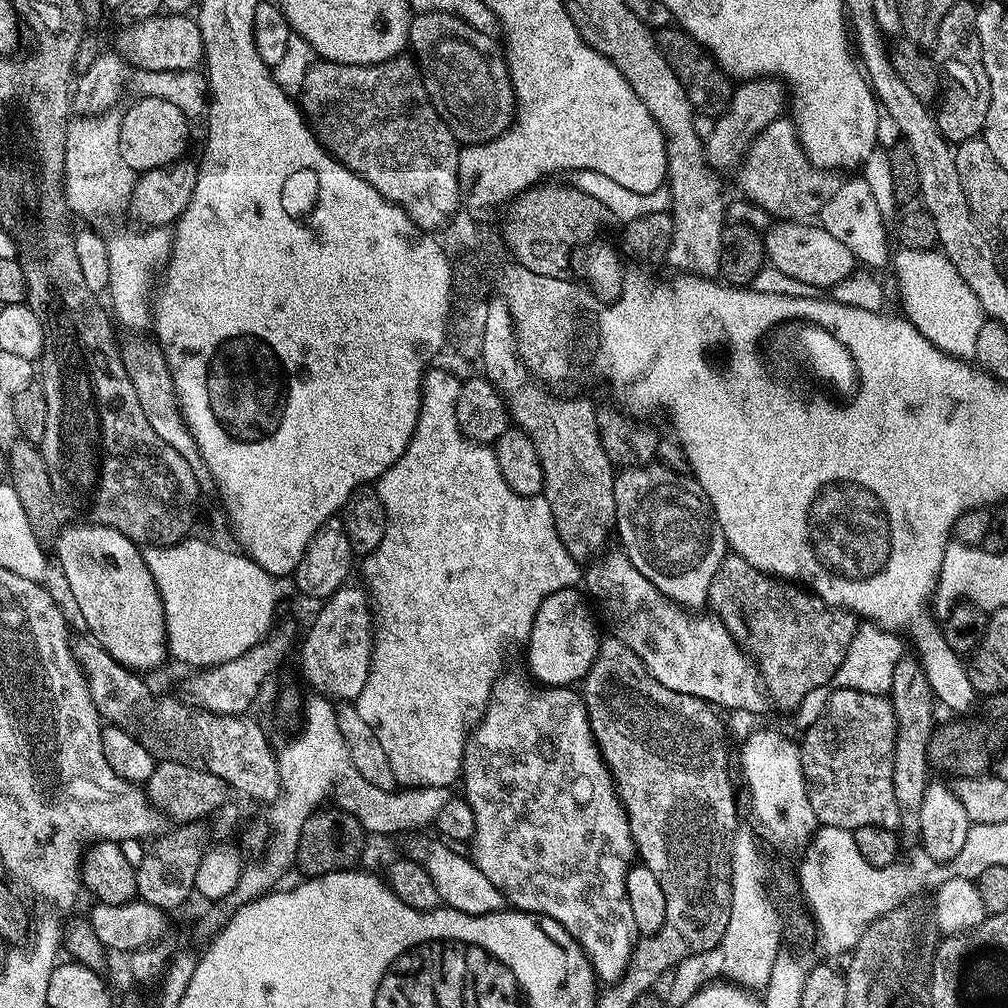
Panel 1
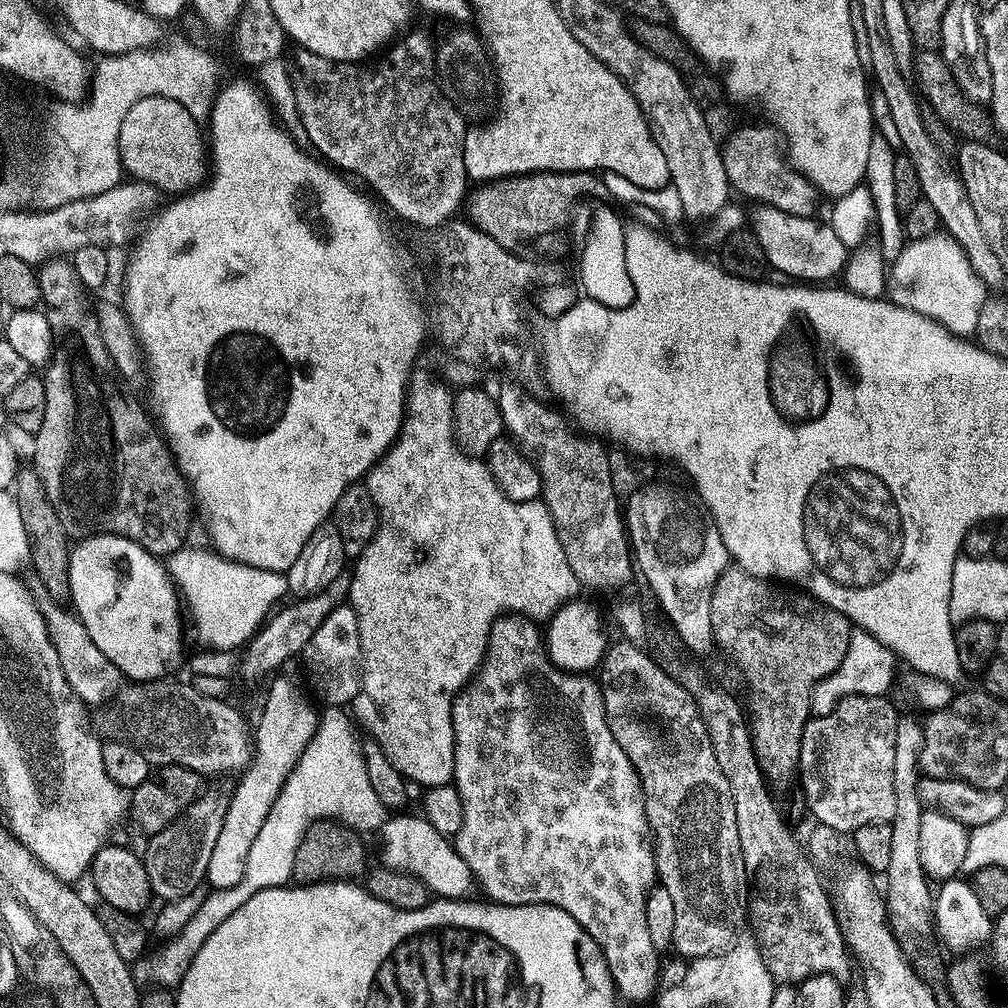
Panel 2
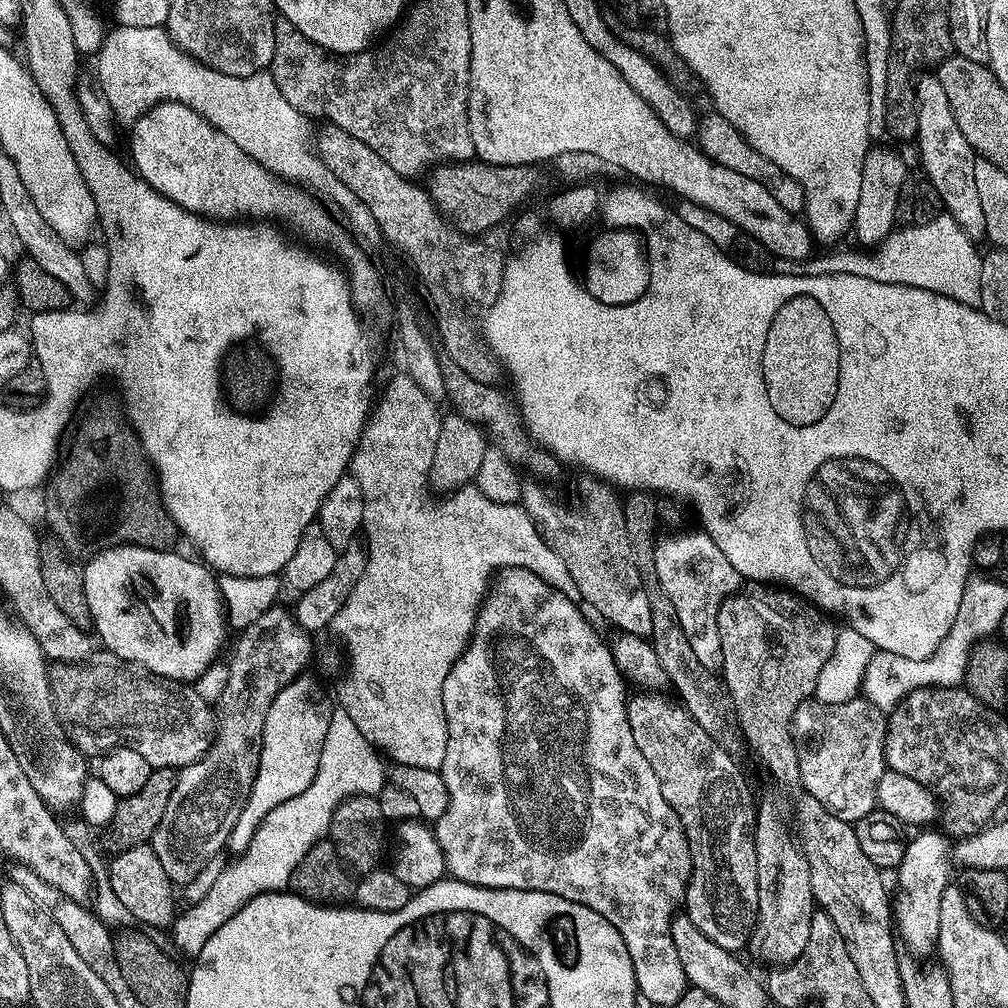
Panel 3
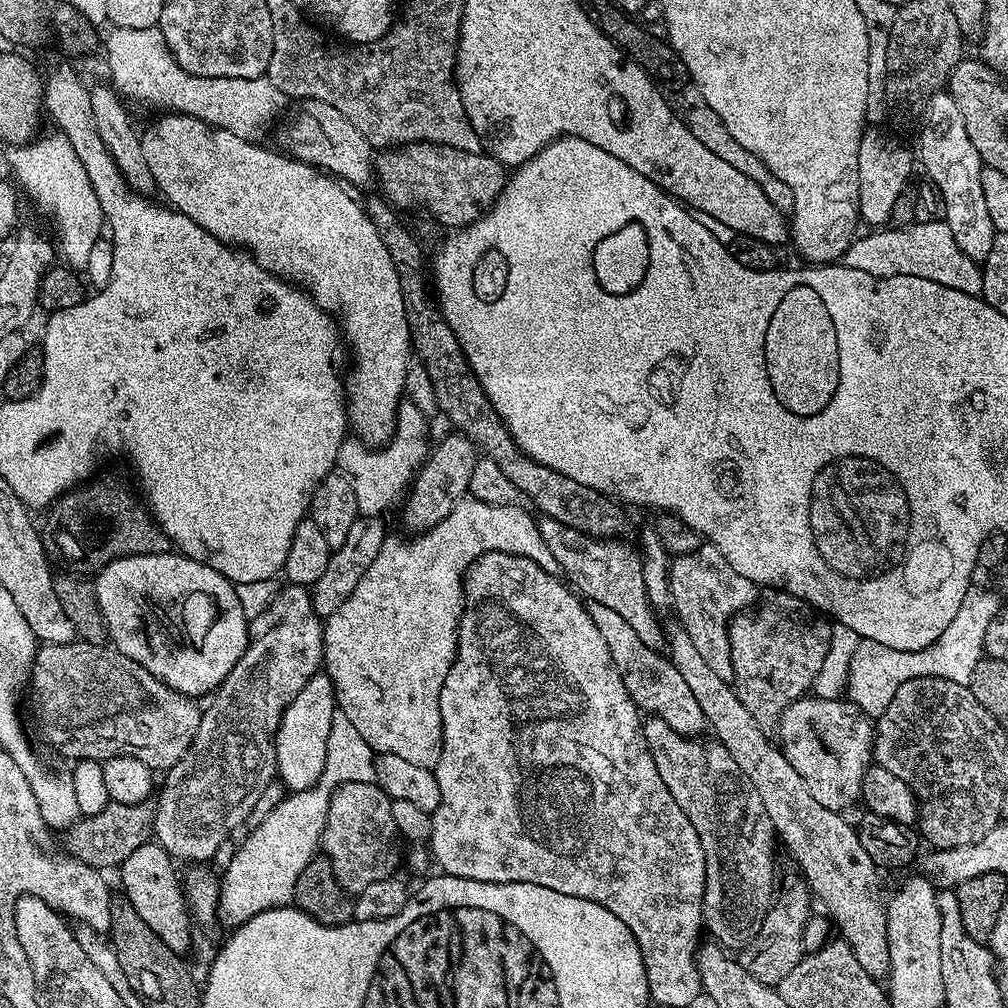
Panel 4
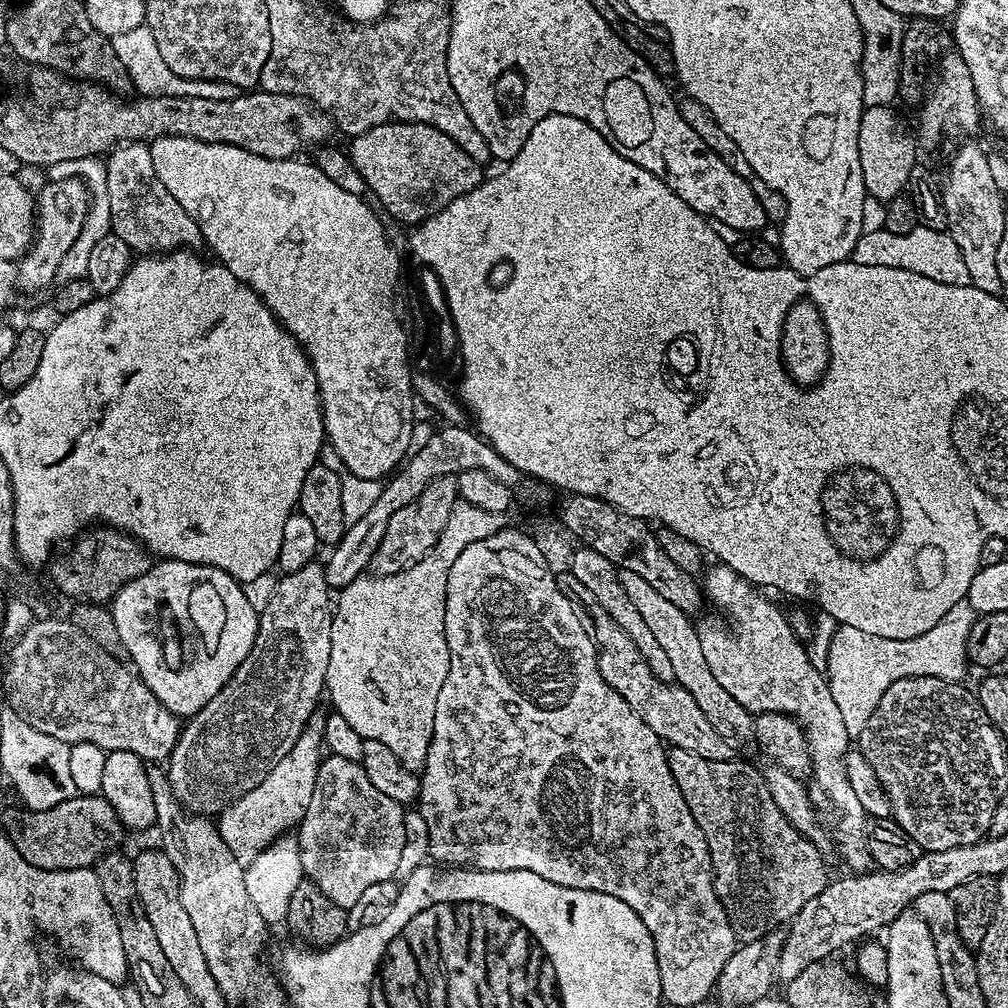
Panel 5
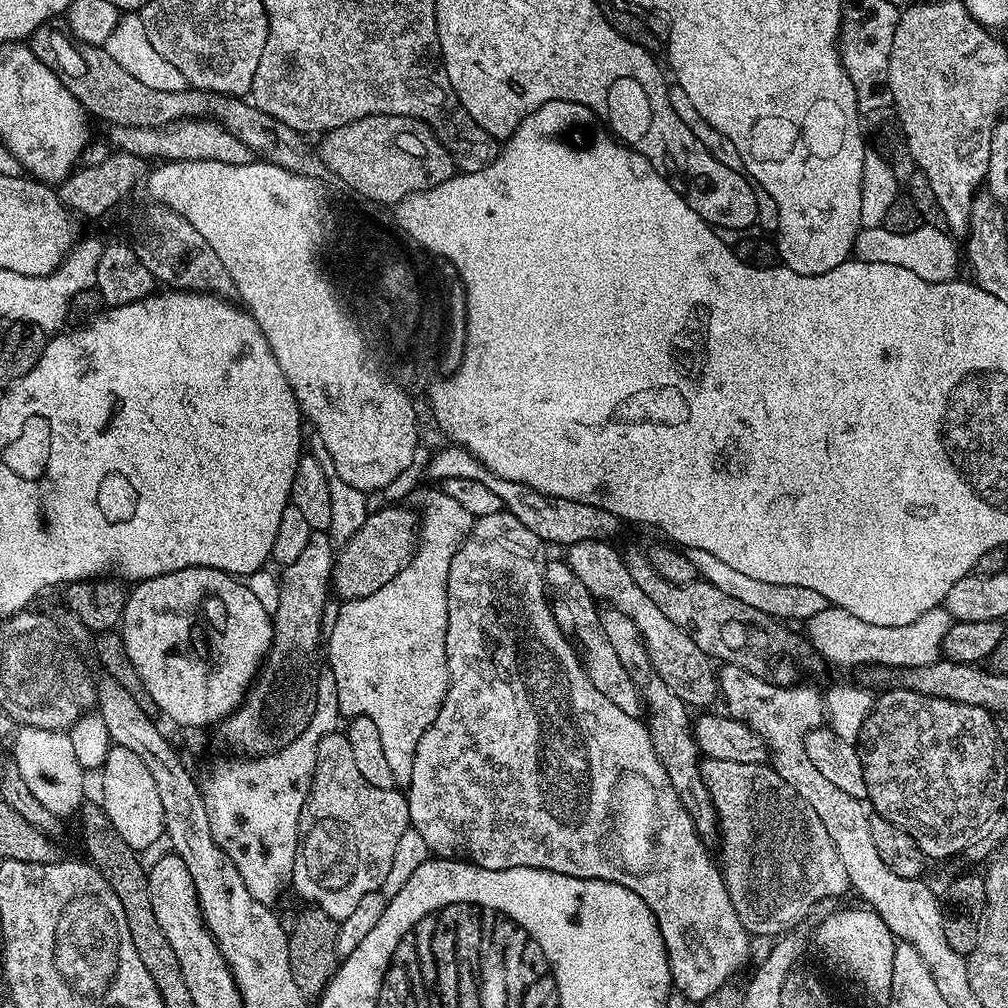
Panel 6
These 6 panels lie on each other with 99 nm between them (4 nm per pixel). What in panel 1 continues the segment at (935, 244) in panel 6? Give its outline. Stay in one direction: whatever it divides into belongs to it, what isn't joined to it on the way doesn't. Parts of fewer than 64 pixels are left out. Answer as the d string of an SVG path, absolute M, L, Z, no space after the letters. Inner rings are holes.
M901 247L895 253L896 284L904 299L903 315L911 320L927 340L948 356L975 357L978 332L986 317L970 286L962 278L949 256L943 251L927 248Z

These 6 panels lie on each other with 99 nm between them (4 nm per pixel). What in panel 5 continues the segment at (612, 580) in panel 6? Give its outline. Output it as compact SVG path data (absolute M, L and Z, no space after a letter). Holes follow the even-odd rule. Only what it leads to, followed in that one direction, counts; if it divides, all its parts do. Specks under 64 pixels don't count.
M621 571L620 581L622 582L622 590L626 590L626 594L630 594L630 602L634 602L638 614L642 614L646 626L654 633L654 639L659 642L662 650L666 650L666 654L670 657L675 683L686 689L690 698L694 698L694 702L698 702L702 714L706 714L706 719L714 726L714 730L718 730L718 734L722 734L722 738L726 738L730 742L748 739L751 741L754 736L753 713L746 711L716 681L714 674L710 674L710 666L706 666L706 658L702 655L702 642L697 625L692 625L691 620L693 619L689 613L678 610L678 606L674 606L668 599L662 598L662 594L658 594L646 581L638 578L638 574Z

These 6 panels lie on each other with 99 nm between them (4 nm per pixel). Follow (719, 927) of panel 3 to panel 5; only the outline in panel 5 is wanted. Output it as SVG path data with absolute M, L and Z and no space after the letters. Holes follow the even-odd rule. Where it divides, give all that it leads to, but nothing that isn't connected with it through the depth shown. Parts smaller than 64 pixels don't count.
M669 747L667 753L670 774L674 774L674 782L678 782L678 790L682 790L682 798L686 798L686 806L690 806L694 822L698 822L706 838L714 890L726 910L737 941L757 940L795 920L798 910L802 910L802 906L806 906L810 898L822 894L822 890L830 882L824 856L816 849L817 841L800 835L799 830L788 821L786 814L778 810L778 802L774 802L761 769L758 770L739 758L698 758L698 754L690 754L690 750L673 747Z

